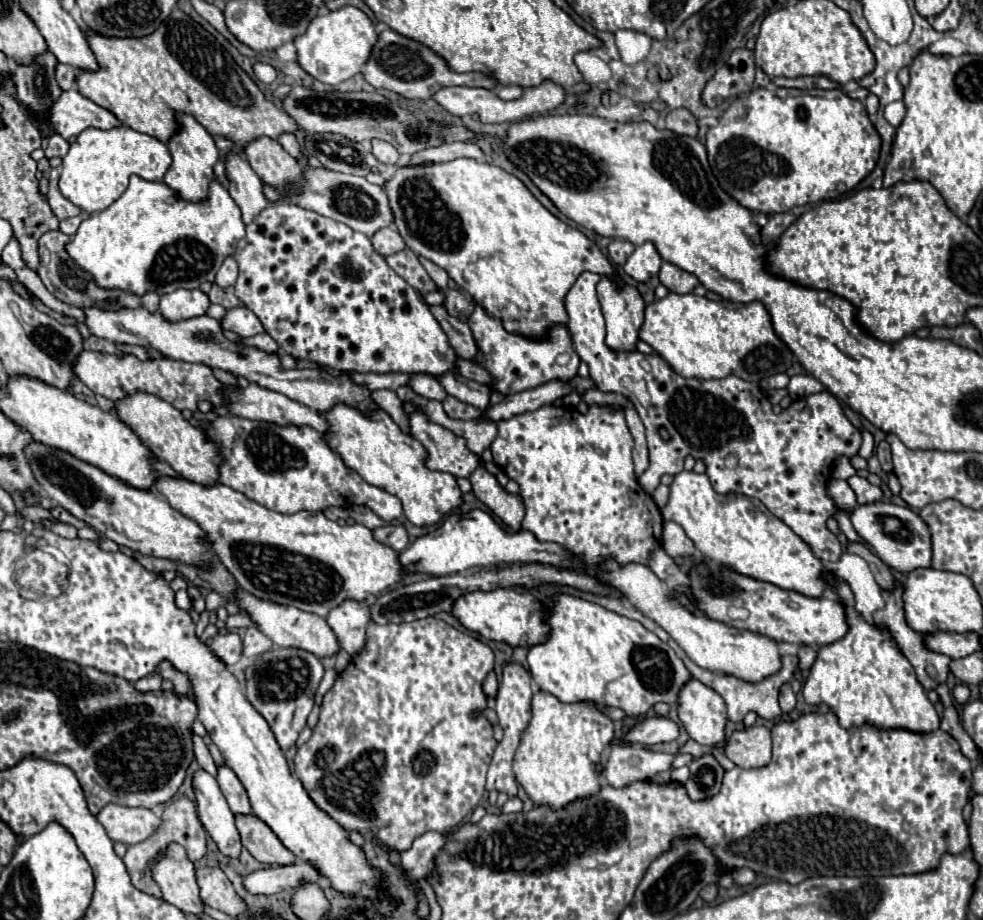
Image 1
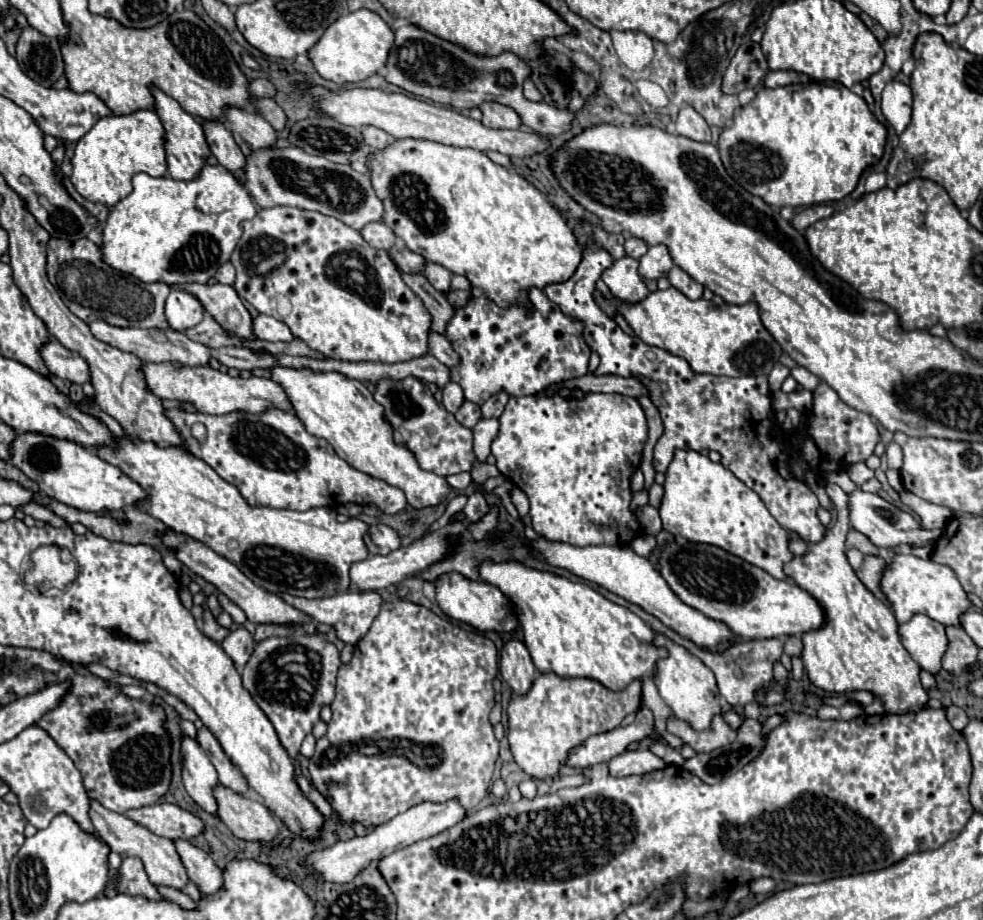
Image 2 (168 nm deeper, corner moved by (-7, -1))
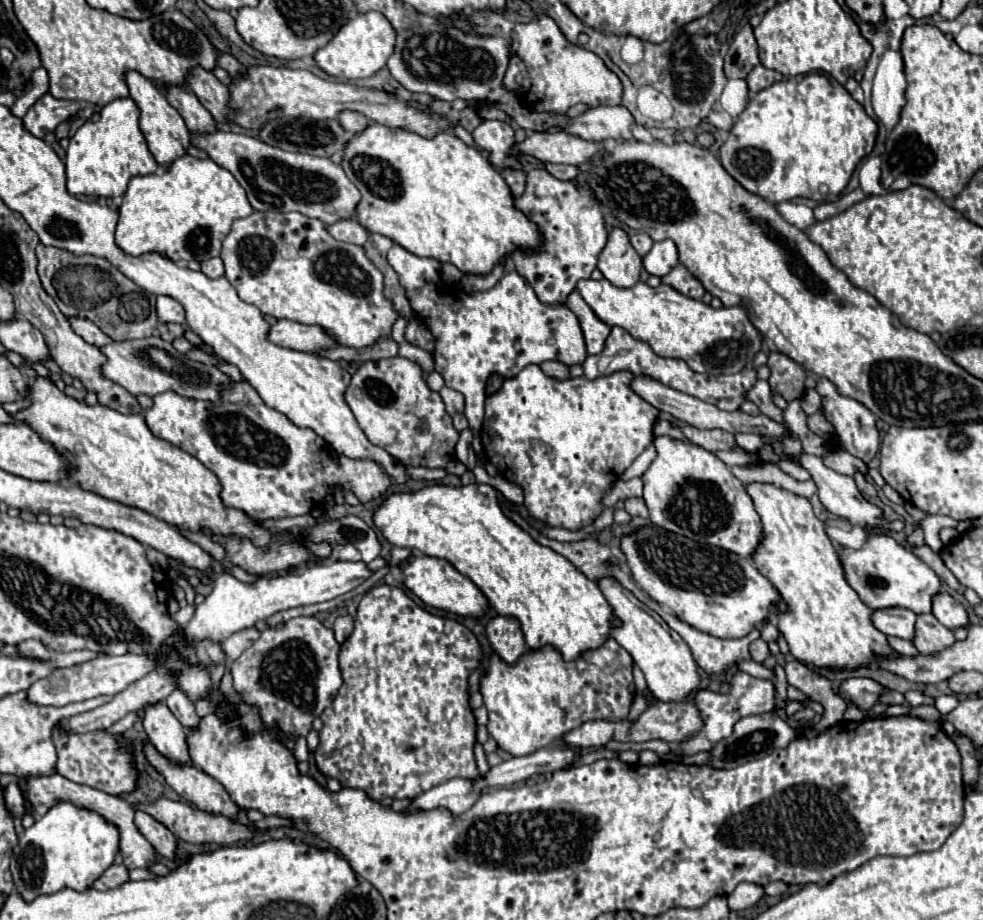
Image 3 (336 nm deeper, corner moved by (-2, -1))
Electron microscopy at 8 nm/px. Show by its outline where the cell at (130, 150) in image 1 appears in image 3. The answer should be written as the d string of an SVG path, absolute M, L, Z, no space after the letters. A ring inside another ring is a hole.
M130 97L108 103L102 107L96 121L88 119L82 127L78 127L66 151L68 191L72 195L120 197L124 195L130 177L148 175L156 169L158 163L148 151L148 143L140 131L140 109Z

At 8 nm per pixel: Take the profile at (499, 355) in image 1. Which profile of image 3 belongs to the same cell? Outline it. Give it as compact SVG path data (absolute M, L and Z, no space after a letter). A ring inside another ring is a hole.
M396 243L392 245L392 249L388 253L388 263L398 273L400 283L406 289L406 295L408 295L414 311L418 313L418 317L424 319L424 323L436 337L436 349L434 349L436 371L444 377L448 387L452 387L464 395L464 399L466 399L464 415L466 415L474 435L482 427L484 383L490 375L498 373L504 379L510 379L510 377L516 377L526 365L542 365L544 361L560 361L566 367L570 367L570 365L582 365L584 359L588 357L586 343L582 341L582 329L578 329L578 317L574 317L574 313L570 313L570 309L566 309L566 305L558 305L558 307L544 305L536 297L530 283L516 271L506 273L492 289L468 295L460 287L438 289L440 263L434 259L418 257Z

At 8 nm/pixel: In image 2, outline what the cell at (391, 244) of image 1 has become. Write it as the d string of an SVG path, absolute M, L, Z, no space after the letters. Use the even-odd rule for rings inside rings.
M381 221L367 223L359 233L375 249L385 249L387 251L395 245L395 233L391 233L391 229L387 229L387 225L383 225Z

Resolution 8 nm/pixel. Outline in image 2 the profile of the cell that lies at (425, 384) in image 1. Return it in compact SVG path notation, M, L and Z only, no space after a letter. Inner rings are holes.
M447 383L443 387L443 407L449 411L449 413L457 413L457 409L463 405L465 397L463 397L463 389L455 383Z

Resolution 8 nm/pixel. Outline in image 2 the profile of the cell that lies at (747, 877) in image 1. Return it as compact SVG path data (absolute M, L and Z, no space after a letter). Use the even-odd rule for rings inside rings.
M761 877L761 879L755 879L749 883L750 891L753 893L769 893L775 889L775 881L773 879L767 879L767 877Z

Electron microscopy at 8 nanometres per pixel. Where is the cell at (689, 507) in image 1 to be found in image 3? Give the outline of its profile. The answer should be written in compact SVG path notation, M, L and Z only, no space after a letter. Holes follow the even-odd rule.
M656 437L658 457L642 475L644 501L654 525L682 533L698 543L718 545L742 557L752 557L758 541L762 541L762 521L746 493L746 487L732 475L714 453L686 445L672 437Z

